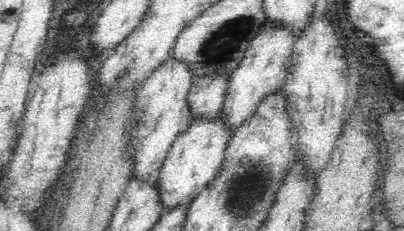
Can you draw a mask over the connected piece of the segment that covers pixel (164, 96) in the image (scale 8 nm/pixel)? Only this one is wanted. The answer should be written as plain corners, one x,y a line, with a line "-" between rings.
171,54
158,65
158,68
154,68
154,72
146,78
138,92
137,108
145,110
132,132
135,138
135,152
137,152
133,174
138,179
147,179
159,171
176,138
188,128
192,115
189,95
194,78
195,73
190,63
176,59

